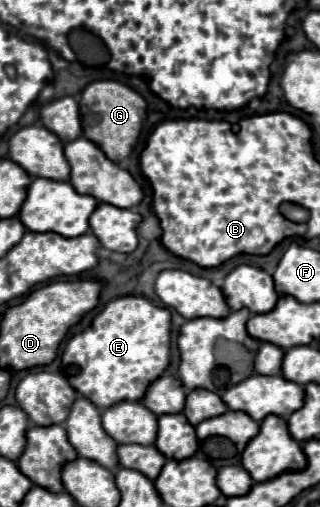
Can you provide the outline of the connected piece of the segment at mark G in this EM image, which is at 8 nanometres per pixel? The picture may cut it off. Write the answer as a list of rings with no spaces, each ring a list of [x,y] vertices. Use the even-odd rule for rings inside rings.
[[[105,79],[89,83],[81,93],[79,105],[83,119],[83,135],[95,145],[99,145],[111,161],[119,163],[121,159],[125,159],[139,139],[143,119],[147,115],[147,101],[129,85]]]

